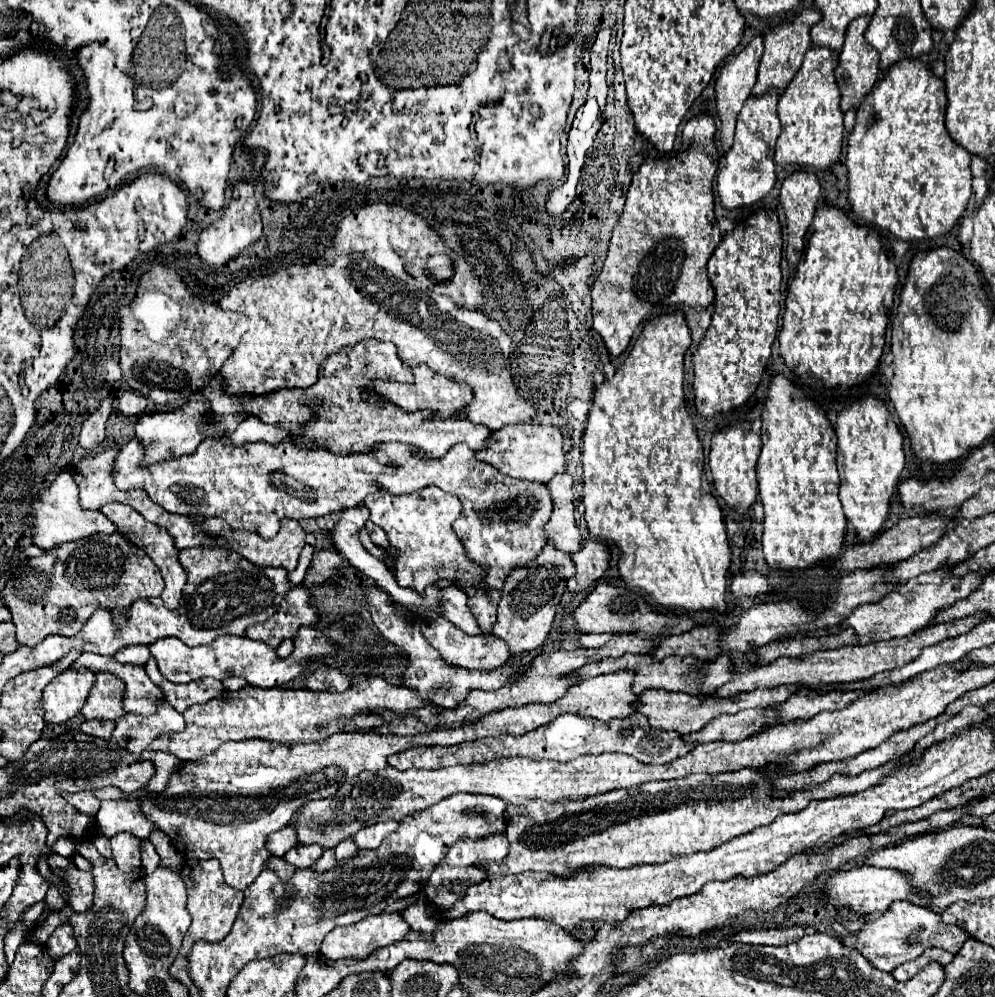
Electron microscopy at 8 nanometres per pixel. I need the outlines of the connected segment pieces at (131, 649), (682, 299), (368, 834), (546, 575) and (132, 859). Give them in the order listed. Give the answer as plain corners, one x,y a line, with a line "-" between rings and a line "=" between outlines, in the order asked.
136,644
136,646
128,646
122,648
120,652
116,652
116,660
120,660
122,664
146,664
150,658
150,650
144,644
=
700,114
698,118
692,118
682,130
684,142
678,154
662,160
646,160
632,176
624,212
612,230
604,270
592,286
592,326
602,336
612,358
618,358
628,348
640,324
660,318
668,308
674,308
678,304
688,304
690,308
712,306
714,290
708,282
706,262
722,240
718,224
714,222
712,180
718,168
714,132
716,126
710,116
=
386,820
386,822
380,822
376,826
368,826
368,828
362,828
360,832
354,834
354,842
358,846
358,850
366,850
366,848
378,848
380,842
390,836
394,830
398,828
398,822
396,820
=
546,544
540,556
536,556
536,560
528,564
528,568
516,568
516,572
508,576
508,584
504,586
504,600
500,600
498,604
496,632
492,634
508,644
510,654
518,656
536,650
544,644
546,636
552,630
552,620
556,616
554,606
560,602
560,596
566,590
564,584
568,576
574,576
574,572
576,568
570,556
564,552
556,552
552,544
=
118,832
110,838
112,844
112,856
120,870
138,870
140,868
140,838

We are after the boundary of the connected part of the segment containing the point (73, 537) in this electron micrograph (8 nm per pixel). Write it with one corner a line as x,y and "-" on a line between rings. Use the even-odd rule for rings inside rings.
62,470
56,480
50,484
50,488
40,496
38,502
32,504
32,514
36,518
36,532
34,532
34,544
52,550
64,542
76,542
94,534
114,534
118,532
116,524
108,520
100,510
84,510
78,502
78,484
72,476
72,472

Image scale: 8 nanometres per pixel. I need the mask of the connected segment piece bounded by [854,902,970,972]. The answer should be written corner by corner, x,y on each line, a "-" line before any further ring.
912,902
892,904
892,908
888,908
880,918
868,920
868,924
864,924
864,928
854,932
854,936
858,938
856,948
862,952
862,956
866,956
876,968
884,972
892,972
896,966
918,958
924,948
938,946
956,954
962,948
962,944
970,938
970,934
964,932
960,926
944,924
938,918
938,914

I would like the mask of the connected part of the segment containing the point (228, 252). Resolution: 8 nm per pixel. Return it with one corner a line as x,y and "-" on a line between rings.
238,182
232,190
230,204
224,208
224,214
206,230
202,230
198,240
198,256
208,266
222,266
232,258
236,258
244,248
252,246
260,236
262,236
262,220
254,198
254,188
250,184

